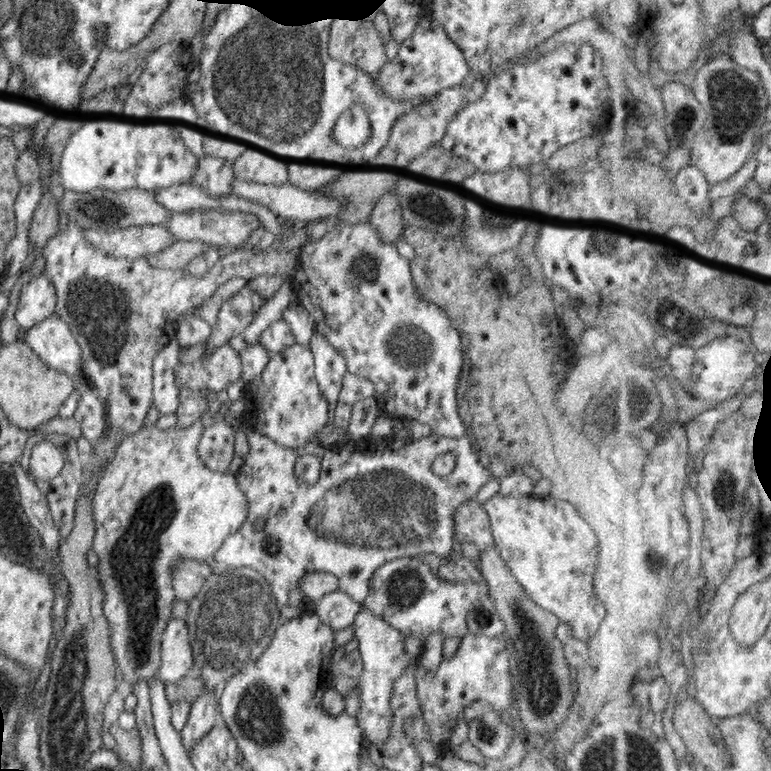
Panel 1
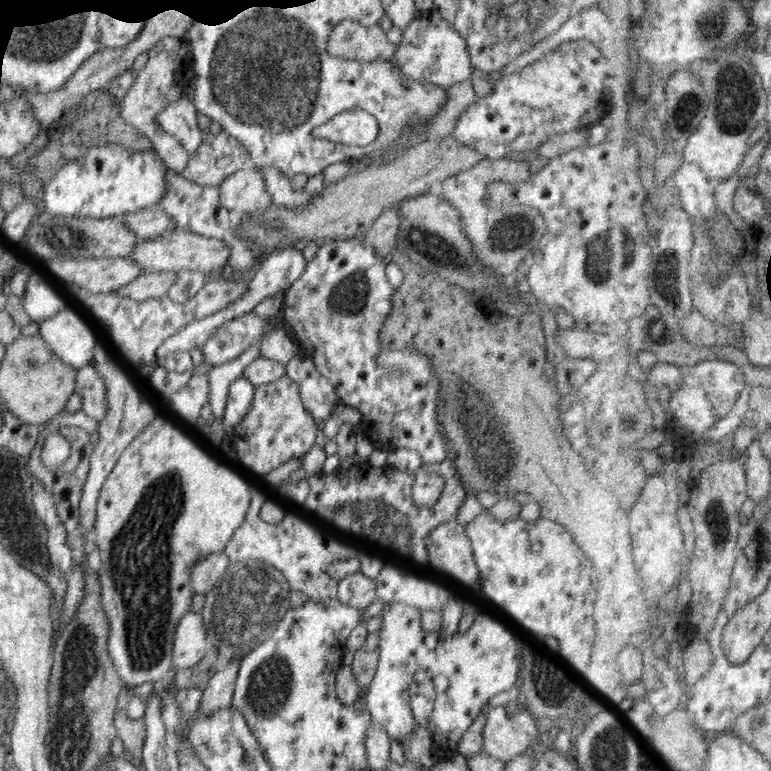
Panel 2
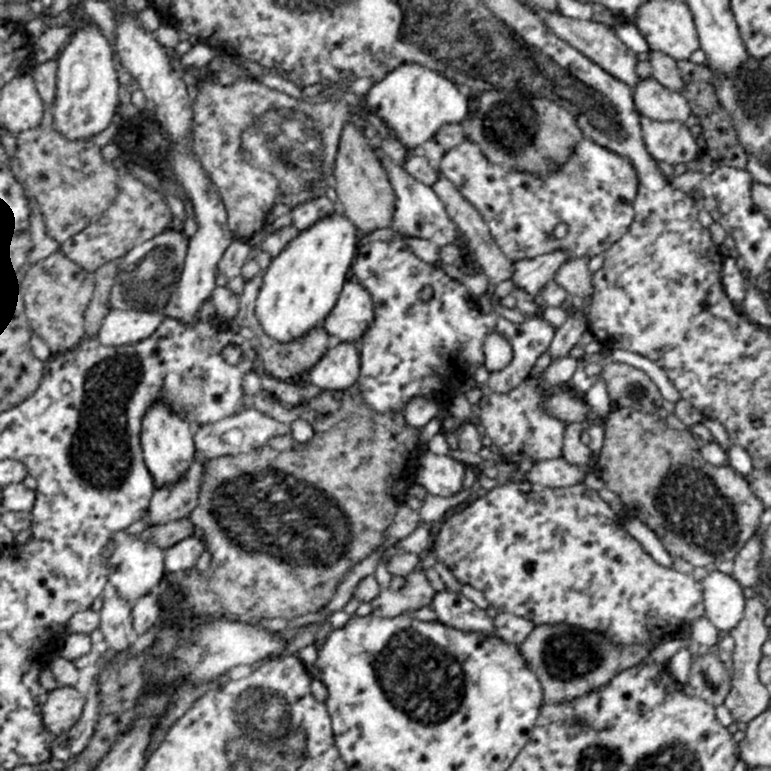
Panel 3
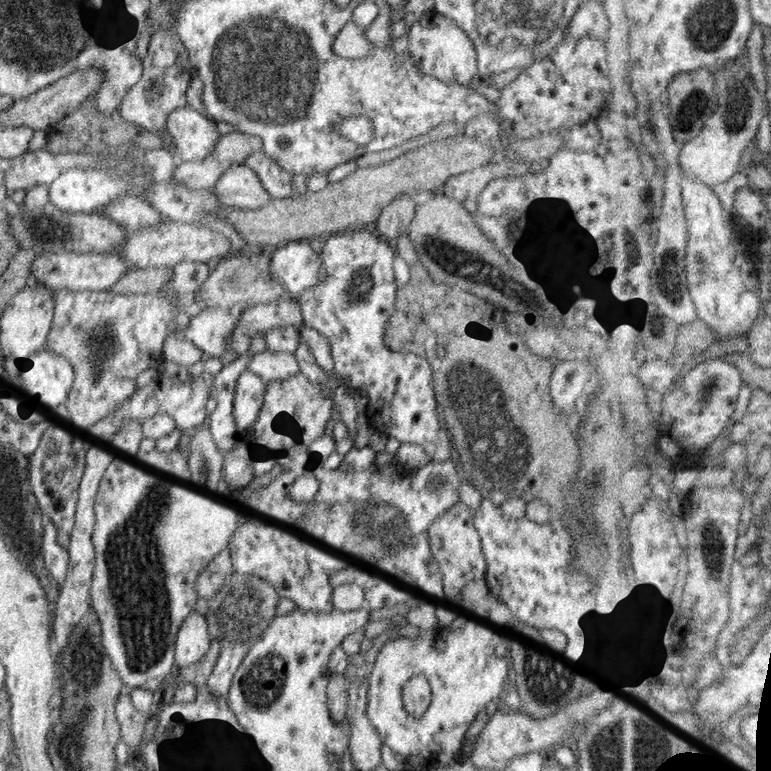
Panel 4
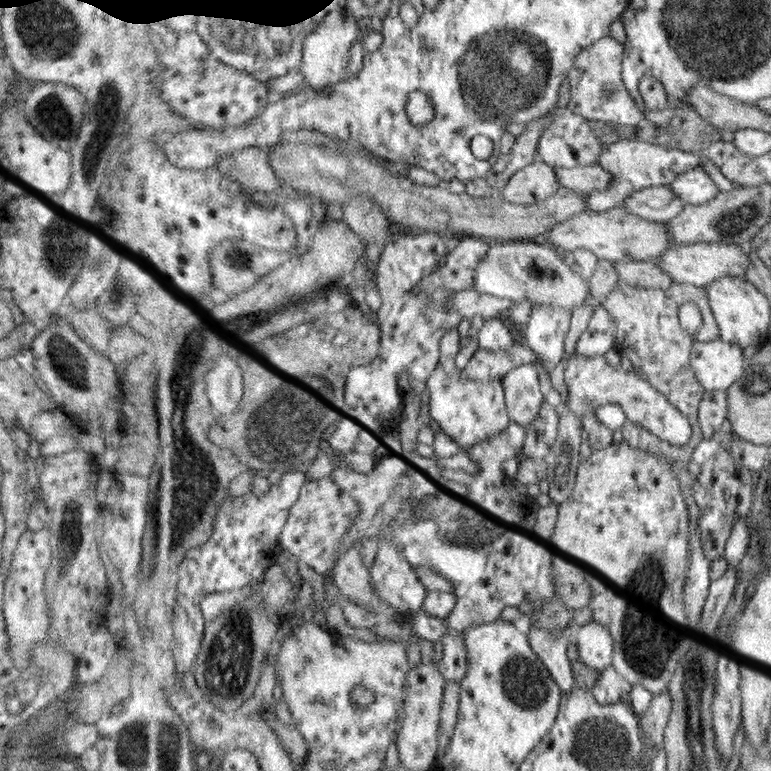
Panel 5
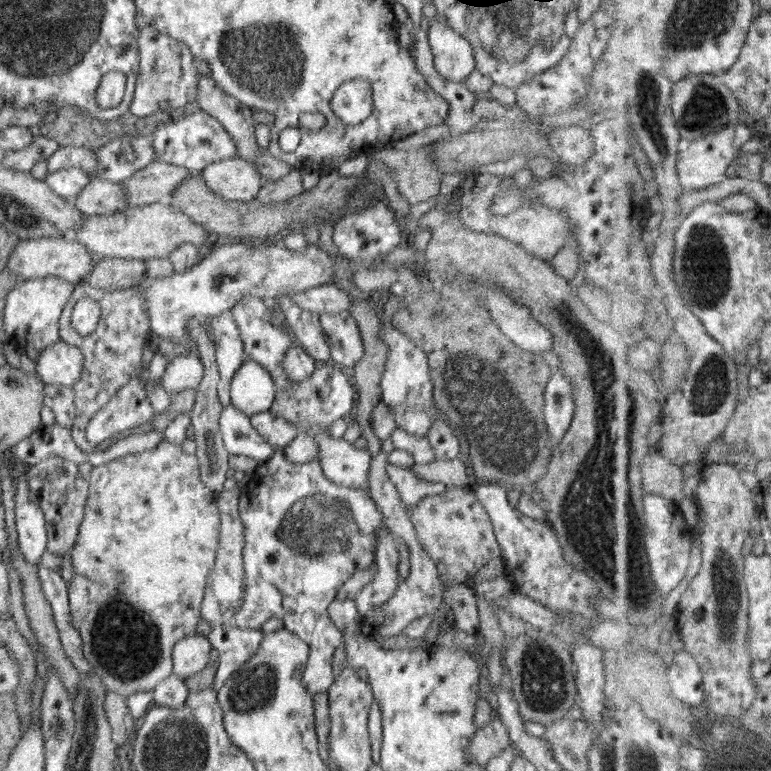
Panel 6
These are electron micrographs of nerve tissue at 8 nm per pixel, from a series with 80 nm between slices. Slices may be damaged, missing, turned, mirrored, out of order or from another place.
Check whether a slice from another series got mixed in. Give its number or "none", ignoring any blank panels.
3

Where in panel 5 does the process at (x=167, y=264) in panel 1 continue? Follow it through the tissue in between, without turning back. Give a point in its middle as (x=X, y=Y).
(x=646, y=273)

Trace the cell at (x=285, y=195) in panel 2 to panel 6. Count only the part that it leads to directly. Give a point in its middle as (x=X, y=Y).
(x=237, y=120)

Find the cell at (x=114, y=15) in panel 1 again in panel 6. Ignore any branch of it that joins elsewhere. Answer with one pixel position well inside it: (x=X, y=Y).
(x=49, y=19)

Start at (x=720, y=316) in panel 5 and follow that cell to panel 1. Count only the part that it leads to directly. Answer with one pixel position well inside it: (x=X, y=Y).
(x=36, y=301)

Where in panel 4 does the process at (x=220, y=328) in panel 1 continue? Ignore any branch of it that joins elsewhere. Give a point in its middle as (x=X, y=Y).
(x=263, y=318)

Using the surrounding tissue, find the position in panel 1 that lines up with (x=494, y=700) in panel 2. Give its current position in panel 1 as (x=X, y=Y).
(x=483, y=712)

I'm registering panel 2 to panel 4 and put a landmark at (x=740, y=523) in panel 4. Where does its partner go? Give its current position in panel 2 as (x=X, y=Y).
(x=745, y=512)

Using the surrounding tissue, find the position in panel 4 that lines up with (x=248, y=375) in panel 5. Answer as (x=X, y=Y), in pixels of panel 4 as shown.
(x=537, y=388)

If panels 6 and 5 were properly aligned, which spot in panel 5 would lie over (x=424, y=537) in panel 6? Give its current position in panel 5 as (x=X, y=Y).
(x=353, y=526)

